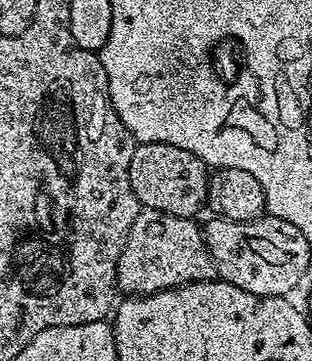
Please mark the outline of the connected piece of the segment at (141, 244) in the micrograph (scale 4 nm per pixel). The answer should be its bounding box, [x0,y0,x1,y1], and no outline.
[119,208,219,295]

